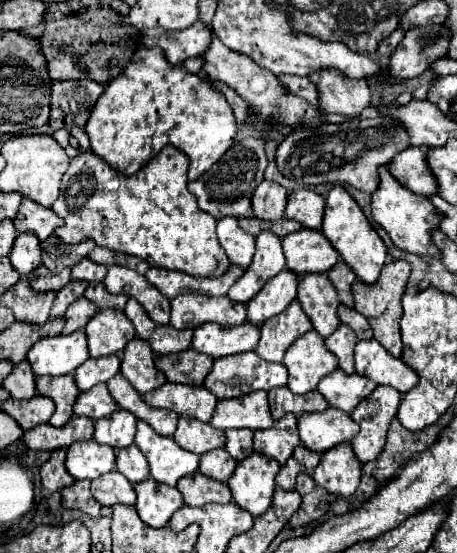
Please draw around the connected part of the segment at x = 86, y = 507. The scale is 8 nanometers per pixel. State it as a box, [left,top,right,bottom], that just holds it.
[62,480,100,518]

